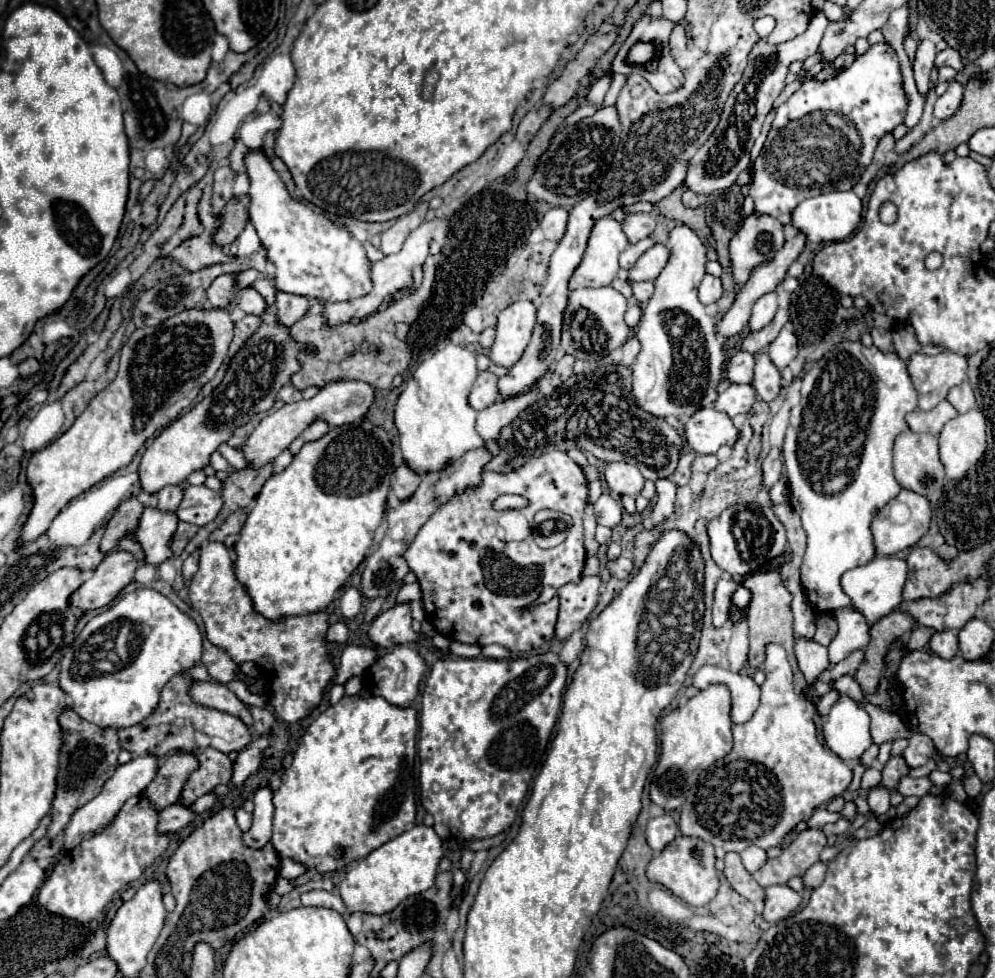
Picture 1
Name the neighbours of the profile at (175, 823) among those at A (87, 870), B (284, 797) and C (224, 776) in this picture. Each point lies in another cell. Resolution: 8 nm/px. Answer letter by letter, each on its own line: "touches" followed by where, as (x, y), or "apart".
A: touches (156, 828)
B: apart
C: touches (183, 805)

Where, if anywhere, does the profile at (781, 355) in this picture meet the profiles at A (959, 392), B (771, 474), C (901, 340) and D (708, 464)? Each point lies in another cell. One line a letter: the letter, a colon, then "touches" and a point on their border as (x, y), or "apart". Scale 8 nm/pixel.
A: apart
B: apart
C: apart
D: apart

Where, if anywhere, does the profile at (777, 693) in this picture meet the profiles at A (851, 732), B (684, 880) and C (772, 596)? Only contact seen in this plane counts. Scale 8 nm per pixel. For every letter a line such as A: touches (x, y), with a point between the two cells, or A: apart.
A: touches (834, 752)
B: touches (702, 839)
C: touches (787, 660)

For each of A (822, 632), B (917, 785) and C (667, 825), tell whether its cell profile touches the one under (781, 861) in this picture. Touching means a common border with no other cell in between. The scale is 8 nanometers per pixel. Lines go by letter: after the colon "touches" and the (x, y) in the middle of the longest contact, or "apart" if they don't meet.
A: apart
B: apart
C: apart

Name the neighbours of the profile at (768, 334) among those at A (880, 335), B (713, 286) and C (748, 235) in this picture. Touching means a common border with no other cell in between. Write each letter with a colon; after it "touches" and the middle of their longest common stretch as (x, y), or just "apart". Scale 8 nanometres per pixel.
A: apart
B: apart
C: apart

